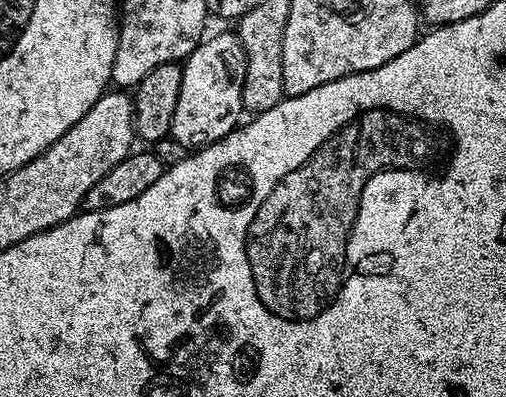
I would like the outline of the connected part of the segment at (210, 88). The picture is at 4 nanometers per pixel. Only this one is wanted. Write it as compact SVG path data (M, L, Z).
M236 33L217 34L214 38L208 38L206 37L190 52L181 66L181 91L179 100L175 104L171 136L179 144L190 148L204 148L212 146L214 142L220 142L232 130L238 129L237 117L243 114L241 93L245 83L245 45Z

